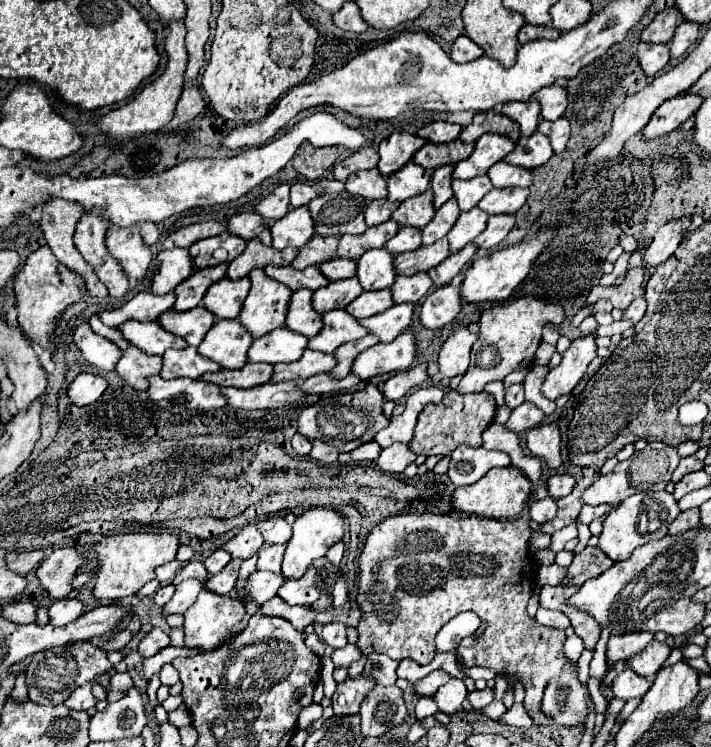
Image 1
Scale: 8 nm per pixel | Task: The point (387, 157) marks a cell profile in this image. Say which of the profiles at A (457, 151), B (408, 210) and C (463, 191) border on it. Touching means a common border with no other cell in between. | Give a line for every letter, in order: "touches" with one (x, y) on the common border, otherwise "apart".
A: touches (417, 150)
B: apart
C: apart

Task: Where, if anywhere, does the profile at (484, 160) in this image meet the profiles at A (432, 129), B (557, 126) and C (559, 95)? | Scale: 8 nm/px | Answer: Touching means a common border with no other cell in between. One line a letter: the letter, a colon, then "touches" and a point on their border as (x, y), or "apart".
A: apart
B: apart
C: apart

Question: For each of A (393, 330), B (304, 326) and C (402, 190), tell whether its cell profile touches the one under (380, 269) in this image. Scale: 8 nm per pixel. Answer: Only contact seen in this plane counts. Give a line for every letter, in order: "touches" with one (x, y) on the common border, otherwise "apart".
A: apart
B: apart
C: apart

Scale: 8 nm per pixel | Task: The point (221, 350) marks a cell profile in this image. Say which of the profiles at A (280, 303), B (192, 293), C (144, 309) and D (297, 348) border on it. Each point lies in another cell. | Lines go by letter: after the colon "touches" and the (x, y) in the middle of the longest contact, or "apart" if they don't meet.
A: touches (245, 328)
B: apart
C: apart
D: touches (247, 349)

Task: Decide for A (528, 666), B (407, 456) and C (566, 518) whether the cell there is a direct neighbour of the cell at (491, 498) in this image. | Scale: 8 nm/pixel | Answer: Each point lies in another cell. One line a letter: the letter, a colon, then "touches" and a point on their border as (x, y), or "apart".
A: touches (488, 517)
B: apart
C: apart

